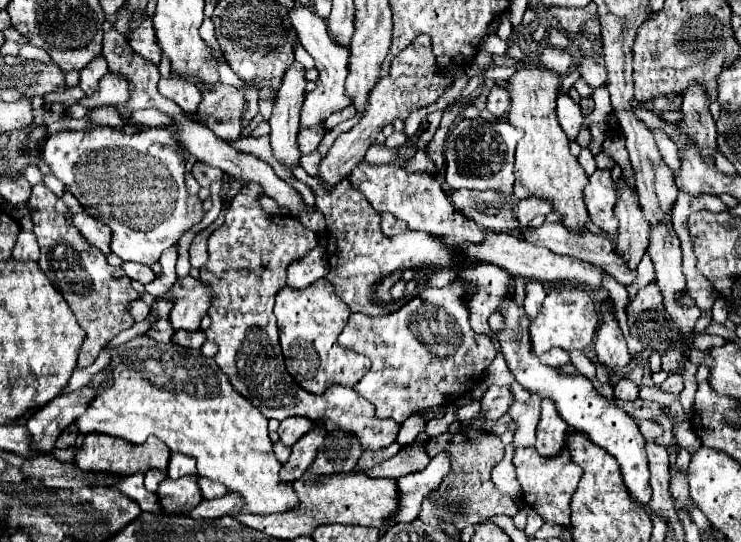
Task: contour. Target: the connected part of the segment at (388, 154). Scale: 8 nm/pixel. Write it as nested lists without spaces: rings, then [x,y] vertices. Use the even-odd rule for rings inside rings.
[[[373,143],[369,145],[367,153],[365,153],[365,161],[371,163],[371,165],[381,165],[381,163],[389,163],[395,159],[395,149],[387,149],[385,145],[379,145],[379,143]]]

